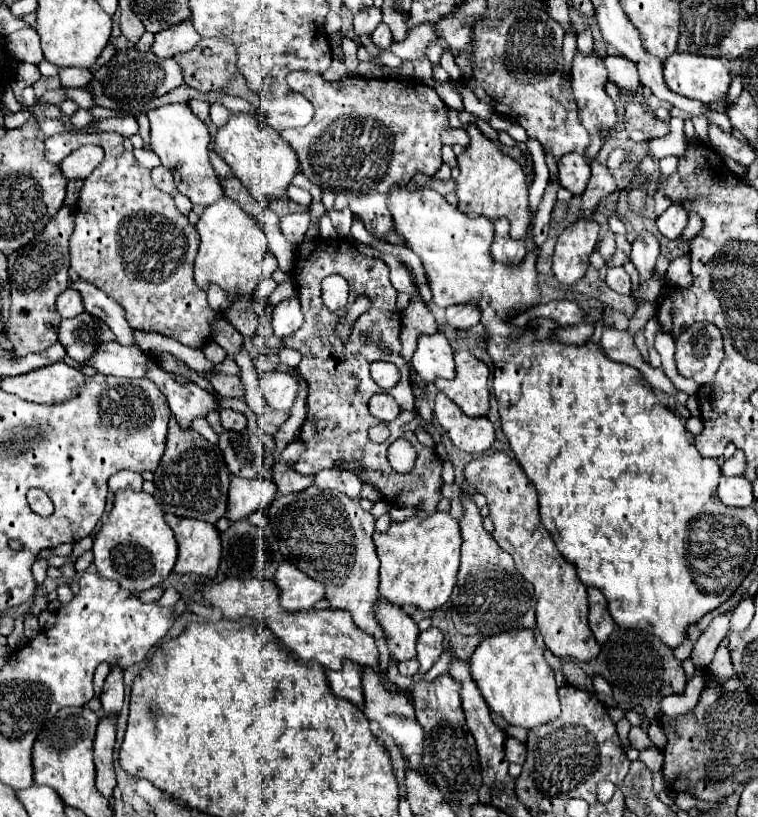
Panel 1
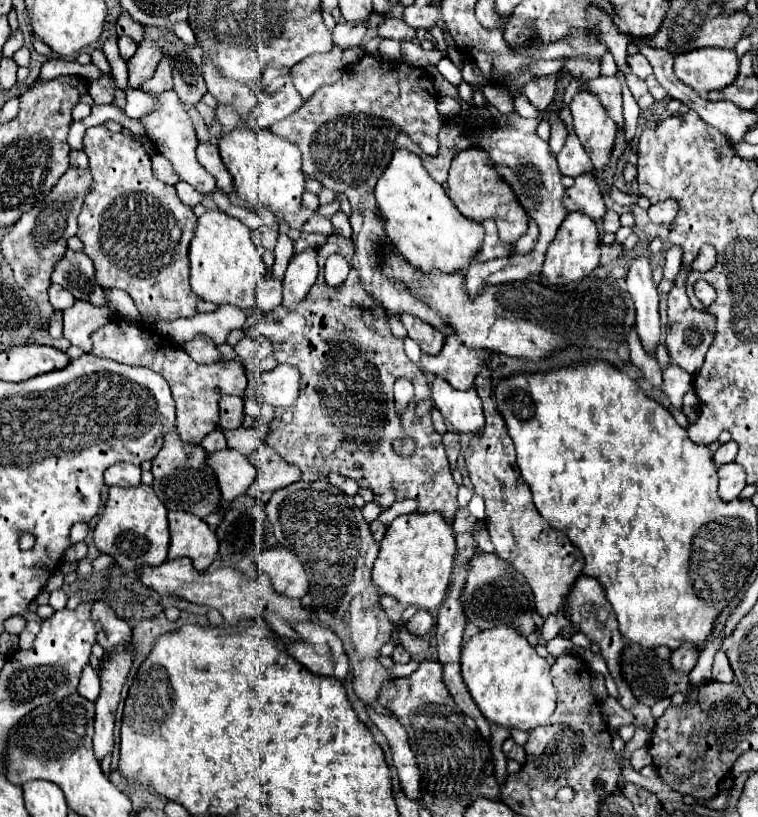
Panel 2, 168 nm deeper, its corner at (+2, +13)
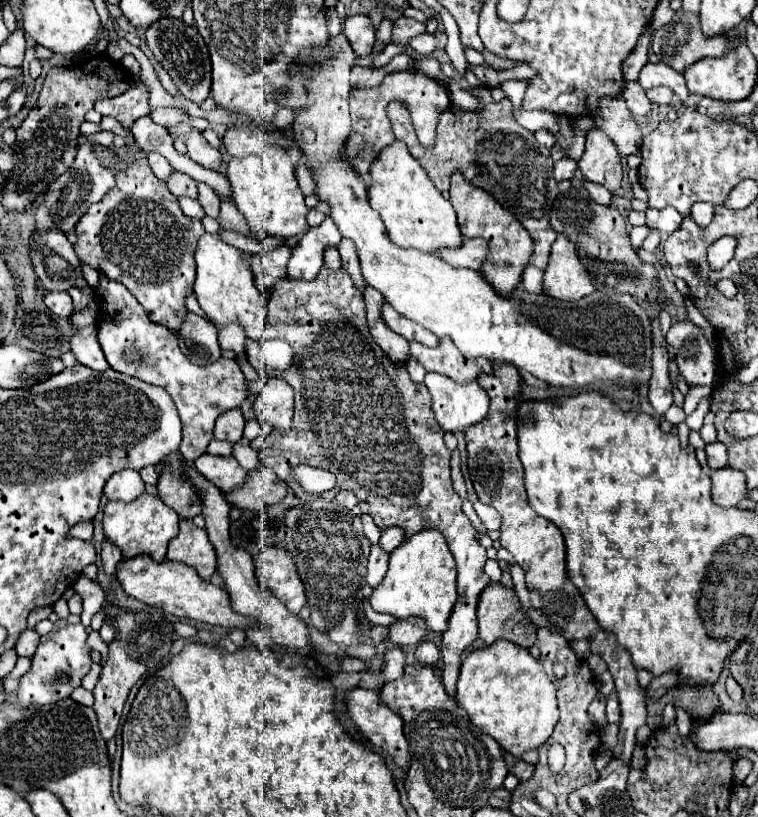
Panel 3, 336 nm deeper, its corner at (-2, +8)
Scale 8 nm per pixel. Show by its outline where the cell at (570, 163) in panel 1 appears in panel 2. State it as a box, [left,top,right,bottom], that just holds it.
[556,103,594,178]

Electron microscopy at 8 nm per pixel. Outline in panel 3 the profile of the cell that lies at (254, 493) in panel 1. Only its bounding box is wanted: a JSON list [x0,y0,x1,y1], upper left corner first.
[194,453,248,493]

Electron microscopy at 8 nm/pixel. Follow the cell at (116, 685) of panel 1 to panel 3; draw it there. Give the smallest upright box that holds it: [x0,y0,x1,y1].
[100,539,122,575]

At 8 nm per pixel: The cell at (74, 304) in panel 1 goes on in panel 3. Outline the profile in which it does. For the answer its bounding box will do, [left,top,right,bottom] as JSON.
[44,293,74,317]

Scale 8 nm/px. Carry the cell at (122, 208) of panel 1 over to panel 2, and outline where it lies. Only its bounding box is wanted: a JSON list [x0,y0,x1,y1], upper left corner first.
[78,126,200,320]

